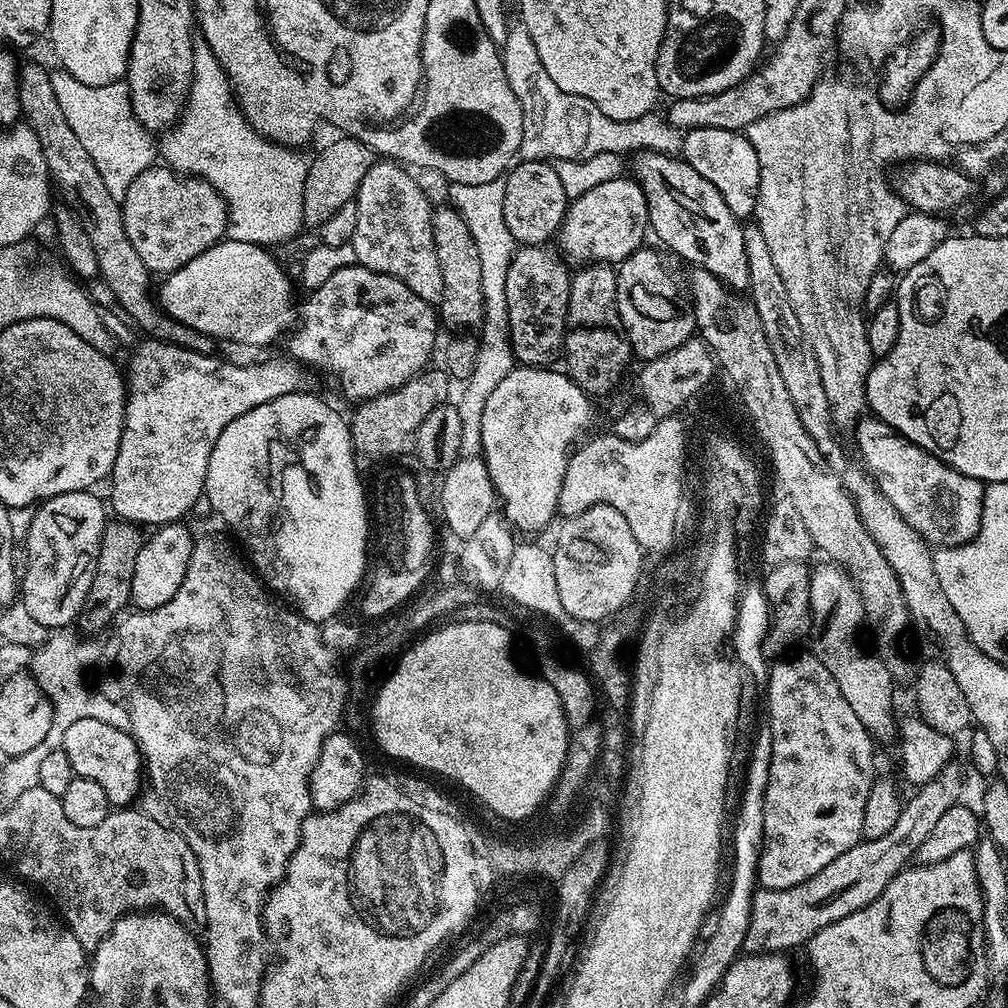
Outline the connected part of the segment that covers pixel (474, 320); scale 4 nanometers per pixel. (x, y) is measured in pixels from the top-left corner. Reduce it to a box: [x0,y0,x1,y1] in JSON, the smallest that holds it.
[432,206,484,330]

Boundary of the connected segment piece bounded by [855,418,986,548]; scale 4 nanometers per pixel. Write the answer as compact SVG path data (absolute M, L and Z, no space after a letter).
M861 419L856 426L856 444L864 451L864 464L888 499L891 511L909 523L929 546L955 548L975 540L984 509L984 481L956 472L902 436L879 432L875 419Z

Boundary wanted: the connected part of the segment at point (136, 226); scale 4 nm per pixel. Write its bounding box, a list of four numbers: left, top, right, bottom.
[122,166,228,274]

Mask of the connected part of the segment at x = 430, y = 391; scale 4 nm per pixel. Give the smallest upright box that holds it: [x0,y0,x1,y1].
[350,368,449,465]

